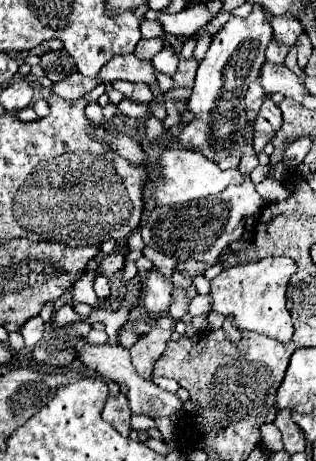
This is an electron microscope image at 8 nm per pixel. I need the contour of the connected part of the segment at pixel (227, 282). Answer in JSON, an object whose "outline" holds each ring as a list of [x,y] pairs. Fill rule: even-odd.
{"outline":[[[266,257],[256,263],[228,267],[210,281],[212,309],[232,317],[232,323],[240,329],[272,337],[280,343],[290,343],[294,327],[290,311],[286,309],[286,287],[294,273],[296,263],[288,257]]]}

